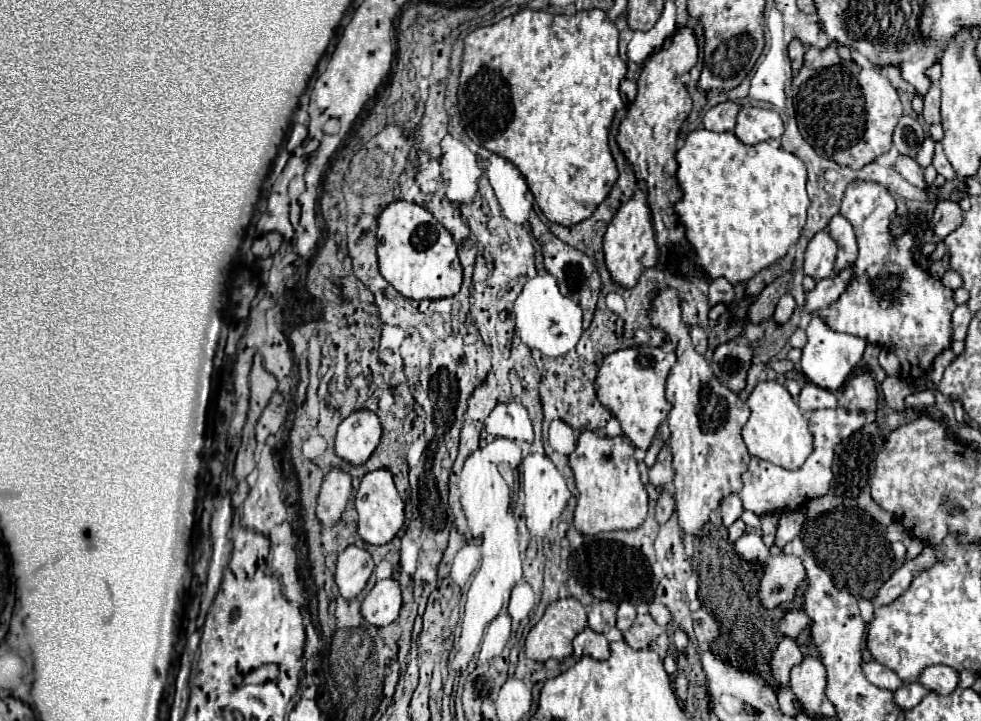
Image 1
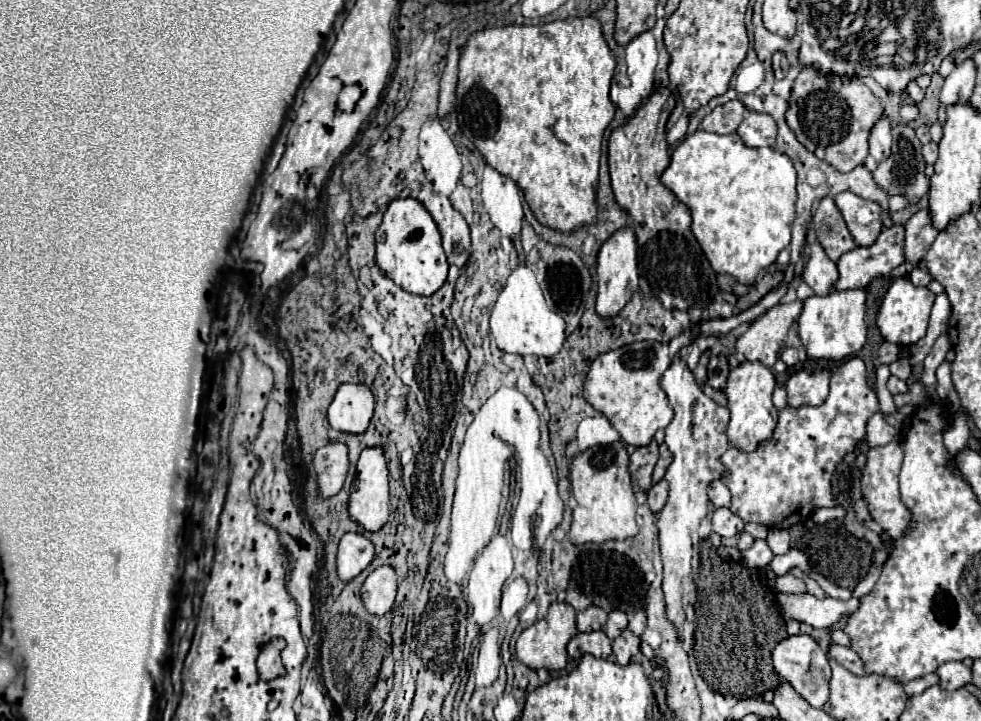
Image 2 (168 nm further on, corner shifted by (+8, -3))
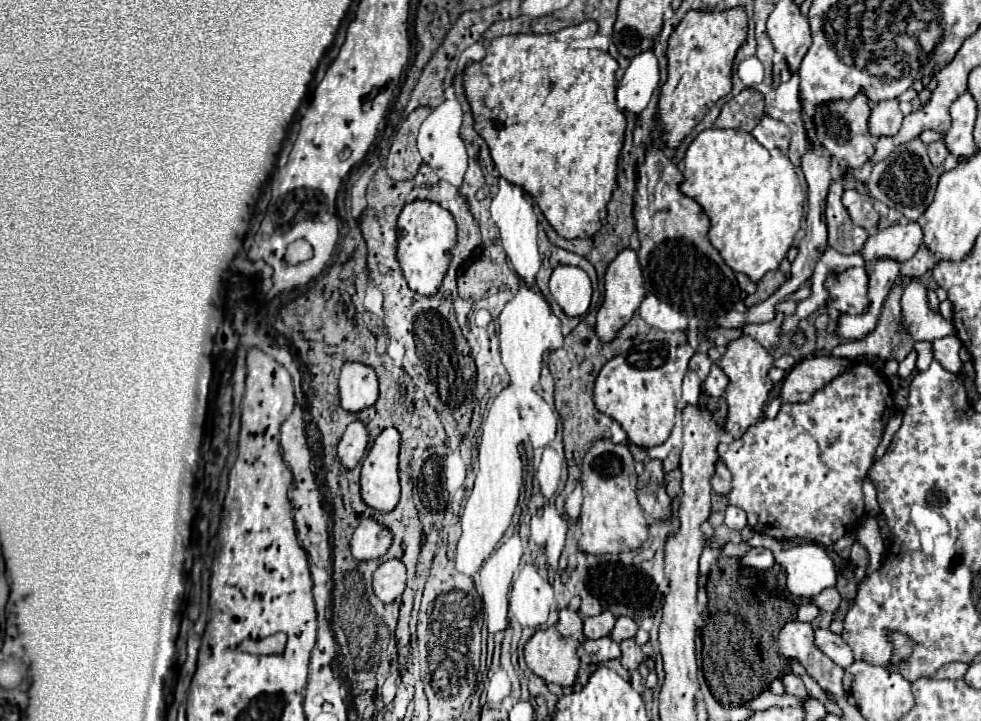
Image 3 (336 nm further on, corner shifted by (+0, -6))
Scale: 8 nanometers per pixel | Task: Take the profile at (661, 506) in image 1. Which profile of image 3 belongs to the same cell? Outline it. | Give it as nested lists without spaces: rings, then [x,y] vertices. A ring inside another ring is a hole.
[[[674,469],[666,475],[666,491],[670,497],[676,497],[680,493],[680,483],[682,483],[682,471]]]

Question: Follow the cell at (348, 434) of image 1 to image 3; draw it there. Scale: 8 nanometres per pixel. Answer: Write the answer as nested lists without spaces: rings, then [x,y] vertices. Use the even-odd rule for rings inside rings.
[[[346,361],[340,371],[340,403],[344,409],[358,413],[378,399],[378,379],[370,365]]]

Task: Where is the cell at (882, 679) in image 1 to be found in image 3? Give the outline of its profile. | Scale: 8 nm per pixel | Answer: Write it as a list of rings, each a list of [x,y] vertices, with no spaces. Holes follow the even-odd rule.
[[[816,629],[816,631],[814,631],[814,645],[816,645],[822,653],[826,653],[826,655],[828,655],[838,667],[842,667],[842,669],[846,669],[846,667],[850,667],[850,665],[854,663],[850,647],[842,641],[840,635],[830,633],[828,629]]]

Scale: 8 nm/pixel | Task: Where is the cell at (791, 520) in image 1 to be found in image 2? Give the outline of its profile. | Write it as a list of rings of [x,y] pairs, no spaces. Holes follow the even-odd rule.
[[[756,540],[750,550],[742,552],[742,564],[746,564],[748,568],[764,568],[770,564],[772,558],[774,554],[766,540]]]

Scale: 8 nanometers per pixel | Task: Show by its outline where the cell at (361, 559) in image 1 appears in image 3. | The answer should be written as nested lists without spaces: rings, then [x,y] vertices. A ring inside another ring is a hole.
[[[370,517],[370,519],[360,521],[358,529],[354,531],[350,549],[358,561],[366,561],[366,559],[376,559],[384,555],[390,543],[392,543],[390,529],[386,529],[382,523]]]

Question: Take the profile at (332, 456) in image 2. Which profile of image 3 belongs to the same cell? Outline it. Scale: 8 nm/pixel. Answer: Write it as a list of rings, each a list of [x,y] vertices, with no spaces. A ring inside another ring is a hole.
[[[356,419],[346,427],[346,433],[338,445],[338,457],[342,465],[346,469],[356,467],[356,463],[362,459],[366,451],[366,445],[368,445],[368,429],[360,419]]]

